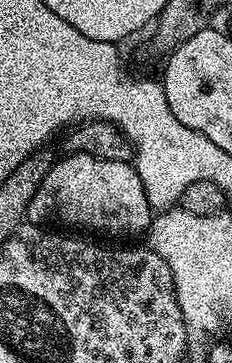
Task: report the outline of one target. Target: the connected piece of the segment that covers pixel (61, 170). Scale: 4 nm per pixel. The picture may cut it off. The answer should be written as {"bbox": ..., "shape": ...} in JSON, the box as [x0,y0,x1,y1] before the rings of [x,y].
{"bbox":[27,152,154,237],"shape":[[[77,152],[61,157],[53,163],[46,178],[42,178],[38,190],[34,190],[27,223],[59,226],[84,234],[101,232],[104,236],[143,237],[147,233],[152,226],[154,210],[146,198],[142,178],[138,178],[135,167],[128,160],[104,160],[101,156]]]}

